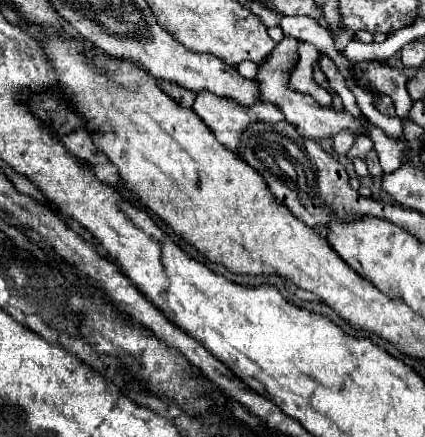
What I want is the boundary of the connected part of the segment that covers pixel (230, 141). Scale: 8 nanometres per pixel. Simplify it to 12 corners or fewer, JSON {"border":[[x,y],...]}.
{"border":[[198,93],[192,109],[236,155],[260,119],[238,103]]}

